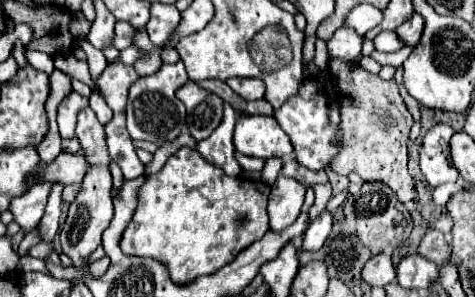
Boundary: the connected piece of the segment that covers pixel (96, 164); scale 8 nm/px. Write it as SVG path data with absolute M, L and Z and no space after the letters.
M83 108L77 120L77 138L81 142L81 148L87 158L87 172L81 182L81 190L77 192L75 202L69 206L67 220L59 232L61 240L61 250L73 260L75 268L87 268L83 266L83 258L89 256L99 244L101 244L101 234L109 226L113 218L113 202L111 202L111 170L109 170L109 152L105 146L105 128L101 122L97 122L97 116L93 114L91 108Z

